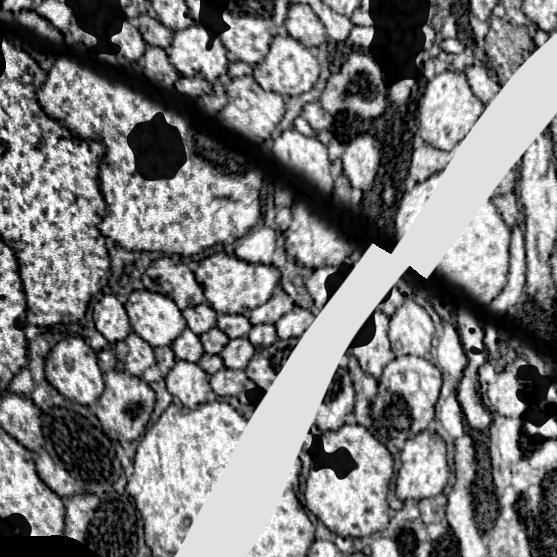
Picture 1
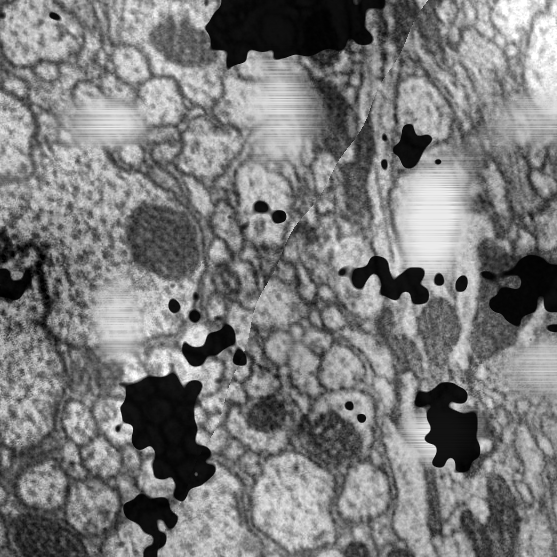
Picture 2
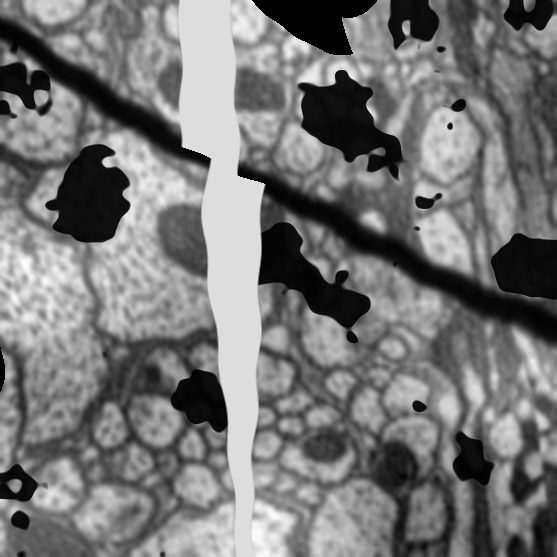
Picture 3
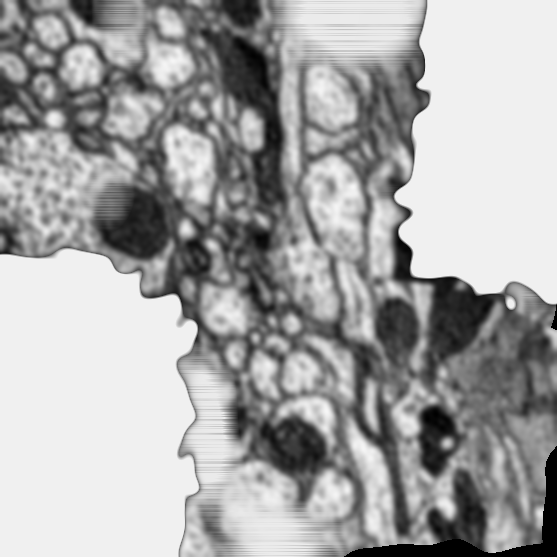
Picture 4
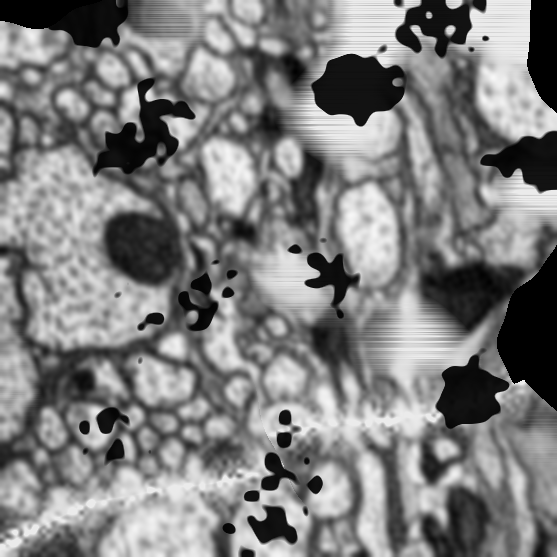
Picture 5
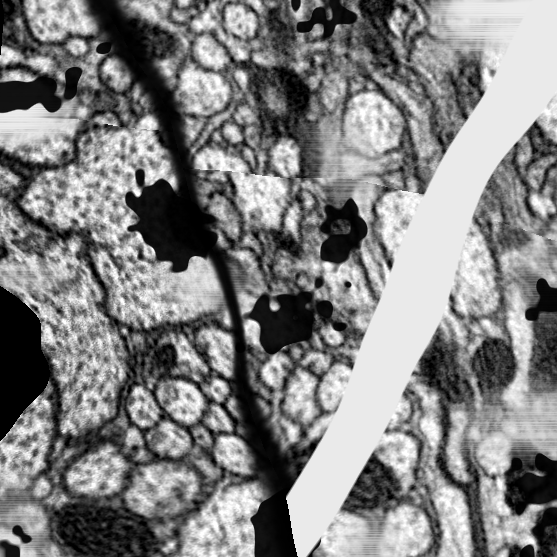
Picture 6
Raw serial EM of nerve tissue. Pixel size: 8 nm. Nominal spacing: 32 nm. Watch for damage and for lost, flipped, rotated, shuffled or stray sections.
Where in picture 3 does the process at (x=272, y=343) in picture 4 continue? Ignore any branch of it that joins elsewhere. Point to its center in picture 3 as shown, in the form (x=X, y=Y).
(x=379, y=377)

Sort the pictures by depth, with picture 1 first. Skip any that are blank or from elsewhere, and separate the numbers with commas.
1, 3, 5, 6, 2, 4

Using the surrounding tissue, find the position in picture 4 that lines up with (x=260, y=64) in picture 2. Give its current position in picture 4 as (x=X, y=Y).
(x=180, y=24)

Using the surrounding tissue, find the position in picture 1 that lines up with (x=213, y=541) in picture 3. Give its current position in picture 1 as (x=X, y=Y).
(x=196, y=441)

